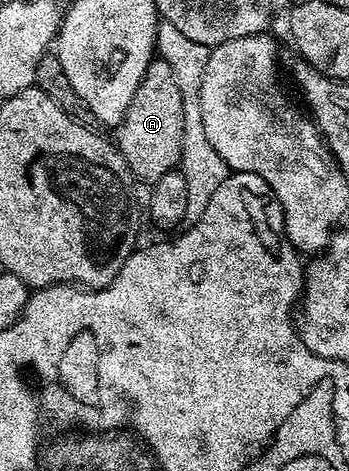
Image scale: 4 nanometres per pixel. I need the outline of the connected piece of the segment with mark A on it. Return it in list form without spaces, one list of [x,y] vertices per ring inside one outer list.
[[[160,58],[151,60],[148,70],[144,70],[144,78],[140,78],[140,86],[136,86],[136,94],[124,114],[121,124],[117,125],[116,143],[122,152],[124,162],[128,162],[130,175],[135,181],[153,182],[164,178],[164,174],[175,171],[182,163],[182,147],[184,146],[184,102],[180,98],[180,86],[176,86],[176,78],[172,75],[172,66]]]

